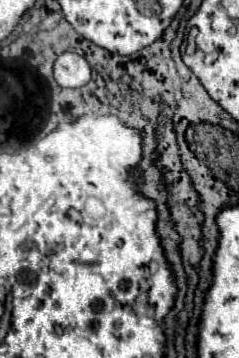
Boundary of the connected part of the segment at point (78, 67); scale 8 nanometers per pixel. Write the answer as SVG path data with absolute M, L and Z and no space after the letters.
M62 53L54 63L54 81L60 87L82 87L90 79L90 67L74 53Z

